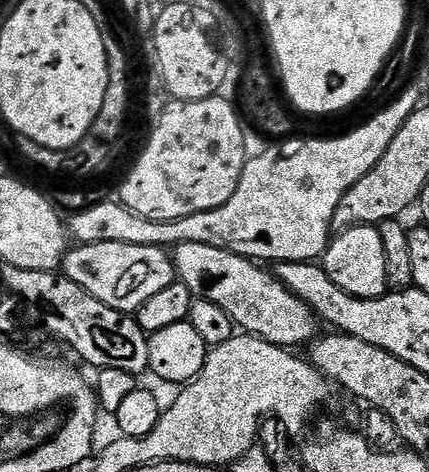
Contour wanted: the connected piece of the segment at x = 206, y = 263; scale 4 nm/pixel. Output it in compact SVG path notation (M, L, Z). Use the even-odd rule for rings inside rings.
M204 243L173 246L172 260L177 280L194 292L195 298L224 307L243 334L283 347L309 346L319 336L320 319L269 268L241 257L227 249L208 247Z

